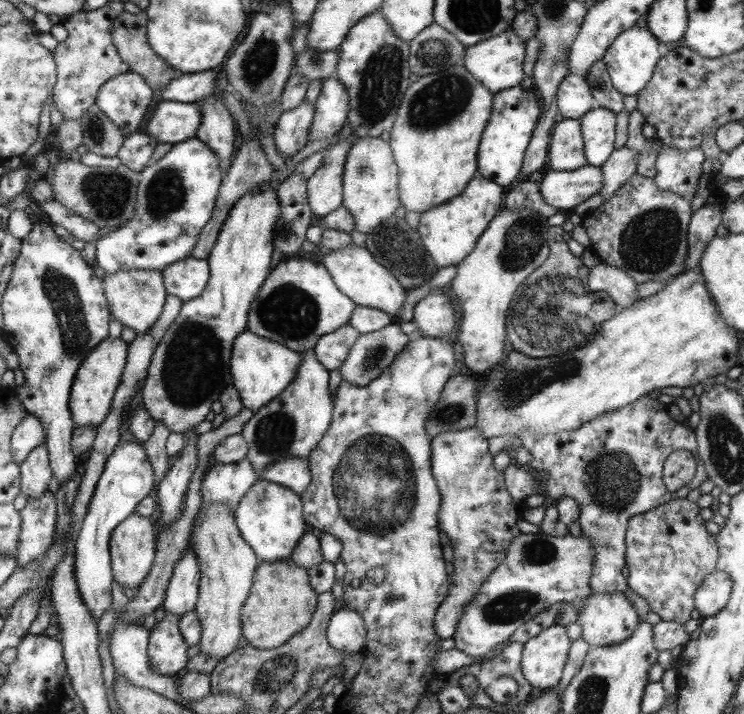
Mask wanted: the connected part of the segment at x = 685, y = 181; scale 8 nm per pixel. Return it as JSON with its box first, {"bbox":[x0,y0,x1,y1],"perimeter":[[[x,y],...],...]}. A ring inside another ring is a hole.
{"bbox":[656,146,706,200],"perimeter":[[[700,146],[692,150],[662,148],[656,155],[656,184],[661,189],[690,200],[703,173],[703,162],[706,160],[704,151]]]}

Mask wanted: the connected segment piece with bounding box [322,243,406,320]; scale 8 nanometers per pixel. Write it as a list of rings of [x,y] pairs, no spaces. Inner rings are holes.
[[[354,243],[336,251],[327,252],[322,258],[322,264],[335,280],[336,287],[350,298],[356,306],[368,306],[378,309],[392,317],[398,316],[404,300],[406,290],[398,284],[388,269],[376,262],[368,249],[356,246]]]

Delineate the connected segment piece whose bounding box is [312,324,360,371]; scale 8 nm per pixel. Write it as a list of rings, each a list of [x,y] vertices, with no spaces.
[[[351,324],[344,325],[335,332],[320,337],[312,351],[322,366],[327,367],[327,370],[336,371],[342,366],[359,336],[359,332],[351,328]]]

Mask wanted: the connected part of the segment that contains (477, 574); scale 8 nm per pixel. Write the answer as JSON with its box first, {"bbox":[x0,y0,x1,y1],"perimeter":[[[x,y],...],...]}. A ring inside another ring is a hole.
{"bbox":[431,424,521,640],"perimeter":[[[474,424],[458,432],[445,432],[431,440],[431,470],[442,495],[440,528],[448,536],[454,552],[451,592],[436,616],[437,633],[446,640],[456,636],[467,606],[479,594],[493,570],[505,560],[507,548],[519,536],[516,522],[521,508],[514,506],[510,490],[504,490],[507,487],[505,471],[492,466],[488,441]]]}

